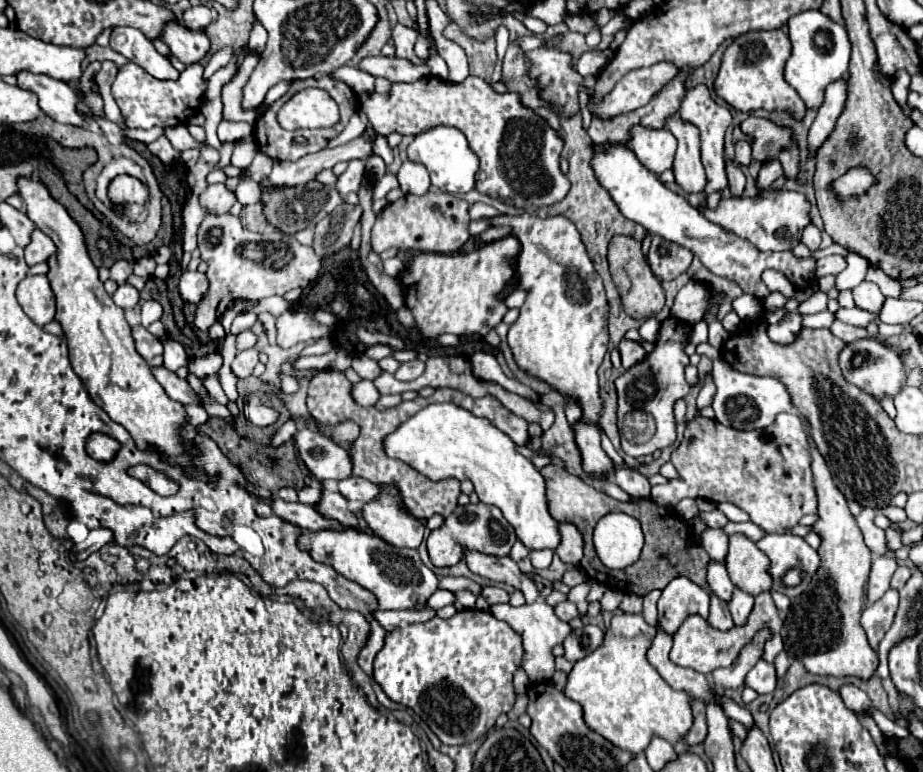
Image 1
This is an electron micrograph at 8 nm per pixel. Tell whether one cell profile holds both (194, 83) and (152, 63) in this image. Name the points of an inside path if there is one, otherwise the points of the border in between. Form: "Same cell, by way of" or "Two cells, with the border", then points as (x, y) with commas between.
Two cells, with the border (130, 61), (135, 65), (141, 66), (148, 74), (151, 74), (151, 77), (157, 78), (159, 81), (177, 80), (181, 73)

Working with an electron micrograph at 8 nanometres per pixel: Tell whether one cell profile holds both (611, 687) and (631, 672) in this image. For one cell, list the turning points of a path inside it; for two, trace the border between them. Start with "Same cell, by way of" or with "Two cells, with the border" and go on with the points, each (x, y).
Same cell, by way of (622, 682)

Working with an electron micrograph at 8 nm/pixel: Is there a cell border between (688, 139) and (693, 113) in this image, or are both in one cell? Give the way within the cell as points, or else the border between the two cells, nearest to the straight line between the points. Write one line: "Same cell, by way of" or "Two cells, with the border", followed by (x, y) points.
Two cells, with the border (677, 115), (684, 122), (696, 126), (699, 130), (701, 161), (707, 176), (705, 193)

